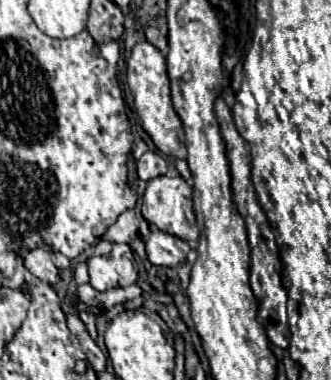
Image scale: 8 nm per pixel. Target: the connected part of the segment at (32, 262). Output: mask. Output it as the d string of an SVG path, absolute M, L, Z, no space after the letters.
M44 248L30 250L24 256L24 266L42 282L48 282L50 286L56 286L60 282L60 270L54 266L50 254Z

